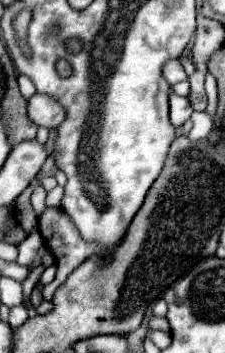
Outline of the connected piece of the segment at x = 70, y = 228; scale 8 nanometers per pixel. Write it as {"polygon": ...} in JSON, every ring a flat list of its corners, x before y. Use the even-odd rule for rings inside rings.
{"polygon":[[45,209,39,217,39,233,45,239,45,247,55,255,57,277,43,289,43,299,51,301,55,289,67,279,67,275,77,269,85,259,95,253,95,245,85,243,79,237,77,227,61,209]]}

